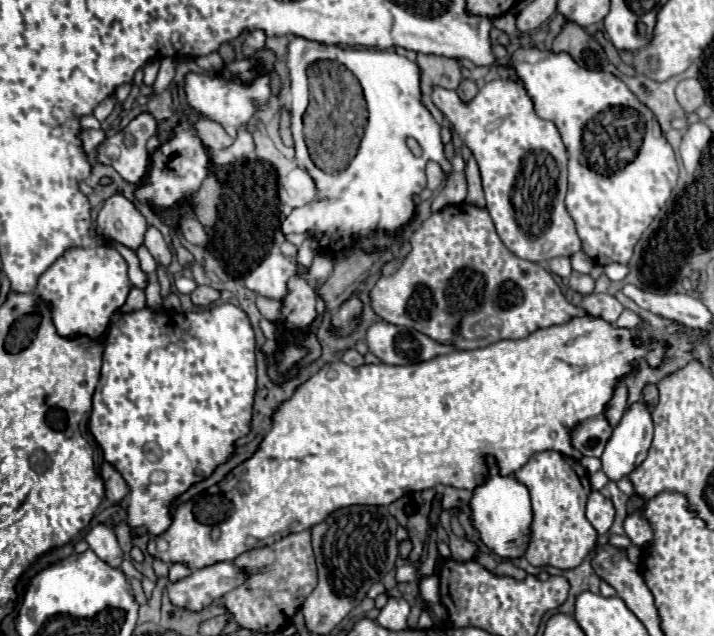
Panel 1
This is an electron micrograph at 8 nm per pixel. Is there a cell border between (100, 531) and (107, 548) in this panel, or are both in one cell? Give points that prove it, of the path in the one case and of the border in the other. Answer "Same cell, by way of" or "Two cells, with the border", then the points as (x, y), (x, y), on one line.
Same cell, by way of (109, 543)

